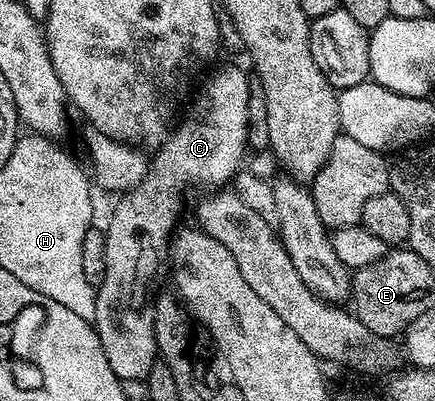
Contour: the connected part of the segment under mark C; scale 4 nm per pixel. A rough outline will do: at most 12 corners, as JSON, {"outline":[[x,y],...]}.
{"outline":[[223,69],[105,224],[95,334],[124,383],[157,360],[183,188],[232,180],[249,77]]}

